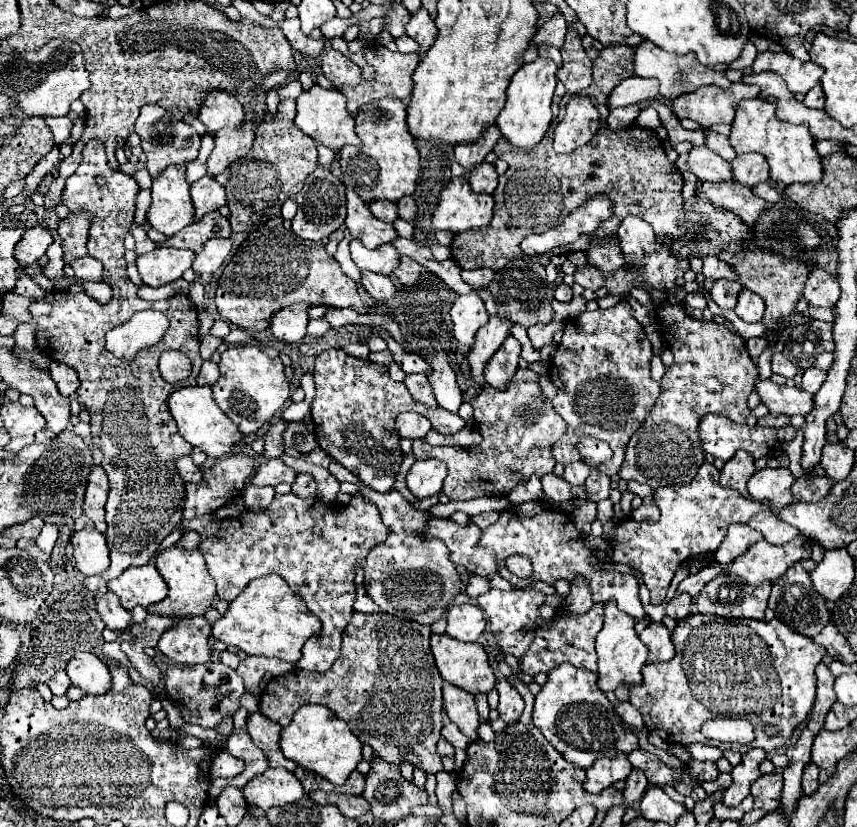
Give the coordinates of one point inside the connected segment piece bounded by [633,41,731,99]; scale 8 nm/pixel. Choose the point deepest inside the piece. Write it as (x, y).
(676, 75)

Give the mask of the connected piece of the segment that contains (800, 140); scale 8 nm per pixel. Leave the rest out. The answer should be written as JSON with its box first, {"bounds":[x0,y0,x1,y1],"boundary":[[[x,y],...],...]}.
{"bounds":[729,99,823,185],"boundary":[[[749,99],[741,101],[737,105],[737,115],[731,125],[731,135],[729,141],[735,147],[737,153],[761,153],[765,155],[771,171],[771,179],[783,185],[789,183],[809,183],[809,181],[819,181],[823,175],[821,167],[821,157],[815,151],[815,139],[809,131],[809,125],[793,125],[787,121],[781,121],[777,115],[777,105],[767,99]]]}

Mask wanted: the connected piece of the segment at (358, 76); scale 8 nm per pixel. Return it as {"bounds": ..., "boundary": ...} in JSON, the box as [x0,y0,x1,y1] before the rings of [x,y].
{"bounds":[321,43,419,118],"boundary":[[[369,43],[365,45],[363,49],[363,55],[365,55],[365,61],[375,69],[375,77],[373,79],[365,79],[363,77],[363,69],[357,67],[349,55],[343,55],[335,49],[329,49],[325,55],[323,55],[323,61],[321,61],[321,69],[325,73],[325,77],[333,83],[333,87],[337,87],[345,97],[347,97],[347,109],[353,118],[355,118],[359,109],[365,105],[365,103],[371,103],[373,99],[383,99],[383,97],[397,97],[397,99],[407,99],[413,91],[413,81],[411,81],[411,75],[419,63],[419,55],[417,53],[409,53],[409,55],[403,55],[403,53],[391,53],[387,47],[379,45],[379,43]]]}

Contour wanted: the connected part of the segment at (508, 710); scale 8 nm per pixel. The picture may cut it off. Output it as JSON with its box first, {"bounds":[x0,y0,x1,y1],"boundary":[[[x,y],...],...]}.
{"bounds":[495,679,523,725],"boundary":[[[507,679],[497,681],[495,687],[499,691],[499,715],[507,725],[513,725],[523,713],[523,697]]]}

